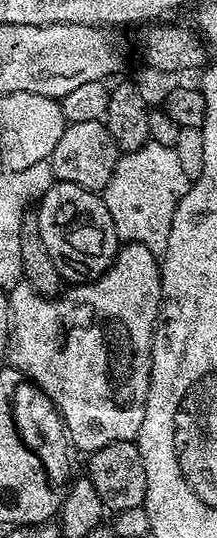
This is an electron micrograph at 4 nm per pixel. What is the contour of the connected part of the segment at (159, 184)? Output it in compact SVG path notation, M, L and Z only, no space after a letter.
M150 142L134 152L121 154L102 198L121 240L138 242L157 257L165 256L172 221L179 201L192 181L184 172L173 146Z

